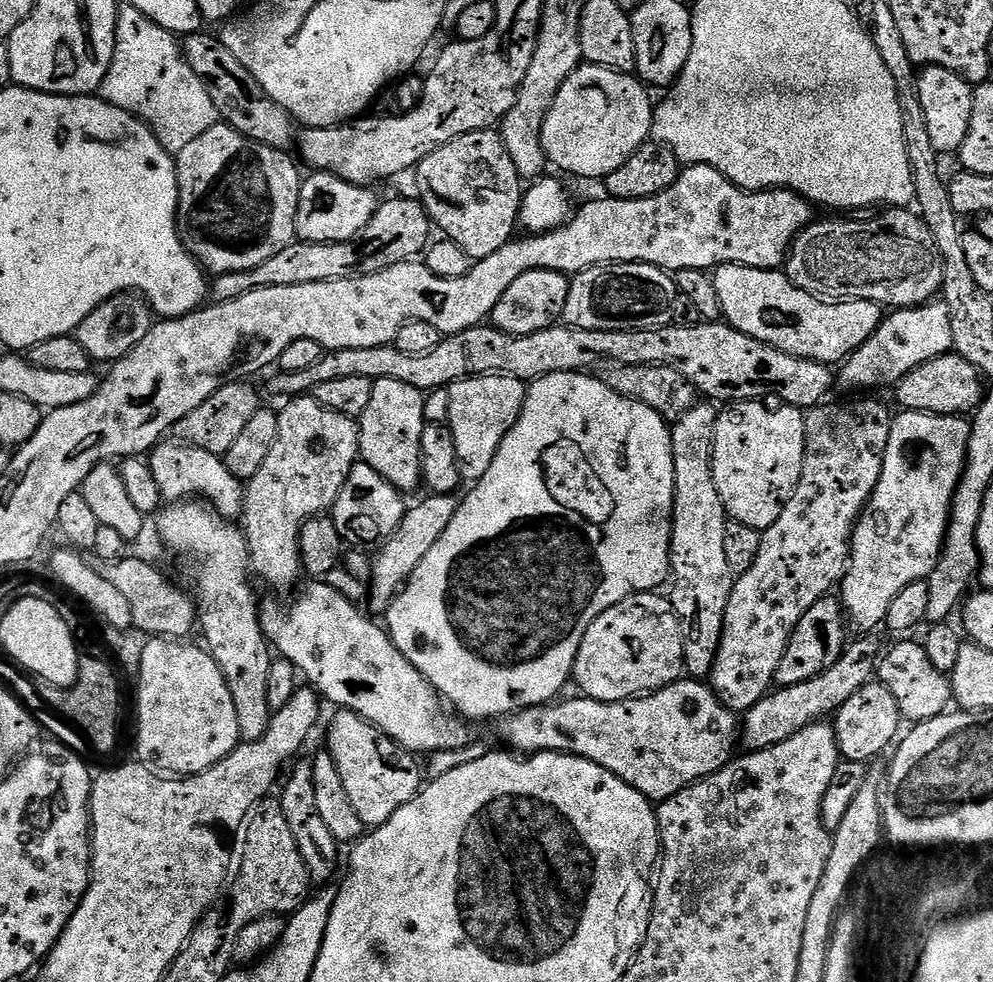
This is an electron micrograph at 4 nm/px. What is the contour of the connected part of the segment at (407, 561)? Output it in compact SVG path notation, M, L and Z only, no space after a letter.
M428 494L425 500L405 511L402 522L398 522L398 530L394 530L392 537L380 545L378 551L371 557L372 578L367 589L366 604L380 614L387 613L400 589L408 583L409 578L418 570L418 562L426 558L426 553L434 547L434 542L442 538L442 534L450 526L450 518L458 510L461 501L455 495Z

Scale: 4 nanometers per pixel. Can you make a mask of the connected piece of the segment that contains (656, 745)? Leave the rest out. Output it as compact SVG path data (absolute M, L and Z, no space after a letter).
M681 678L658 692L637 696L634 700L619 700L609 704L587 698L564 698L559 702L513 712L511 716L503 717L499 724L500 740L504 743L501 745L520 754L567 752L570 756L581 756L610 770L610 774L622 778L622 782L634 786L634 790L653 802L669 800L674 794L705 780L719 768L725 768L733 759L732 751L736 744L738 748L737 713L724 707L707 683L691 678Z

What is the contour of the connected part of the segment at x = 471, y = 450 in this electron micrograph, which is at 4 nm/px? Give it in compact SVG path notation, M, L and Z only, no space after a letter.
M471 376L450 385L446 396L446 423L454 434L461 481L475 482L496 464L496 455L504 447L506 434L510 434L512 427L520 423L520 411L526 399L525 381L513 376Z

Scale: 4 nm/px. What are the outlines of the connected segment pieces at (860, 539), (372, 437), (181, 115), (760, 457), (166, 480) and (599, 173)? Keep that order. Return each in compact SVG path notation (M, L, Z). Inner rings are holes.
M906 411L899 415L893 419L890 442L886 442L878 486L852 533L848 573L838 585L847 623L860 634L875 633L872 631L883 625L895 596L910 582L927 580L938 566L952 499L968 460L972 425L964 416Z
M378 380L372 385L370 394L370 406L358 417L360 426L360 454L359 459L368 464L386 482L390 482L402 494L409 494L422 484L420 474L420 451L422 450L422 430L426 423L424 417L425 393L420 392L414 386L406 386L406 382L394 382L393 380Z
M127 3L117 9L114 58L110 62L106 78L100 83L98 95L110 106L118 106L118 110L126 110L130 115L144 121L152 129L158 142L162 142L162 146L173 154L186 150L186 146L190 146L194 138L206 134L206 130L213 128L220 120L214 102L210 102L210 94L206 94L204 81L185 62L177 37L150 22L141 11Z
M759 400L729 403L725 407L728 409L725 412L723 409L716 417L712 447L714 486L718 490L718 498L722 498L722 506L729 521L761 530L778 522L778 514L782 514L786 502L798 486L804 461L804 412L791 406L767 408L766 405Z
M161 442L152 449L147 462L152 468L158 490L162 490L165 502L188 502L199 498L207 502L218 515L232 522L243 513L245 485L230 470L226 470L223 459L206 450L198 450L183 442L168 444Z
M581 63L562 82L544 119L540 133L547 163L572 176L596 181L618 170L651 137L654 100L647 91L635 75Z

